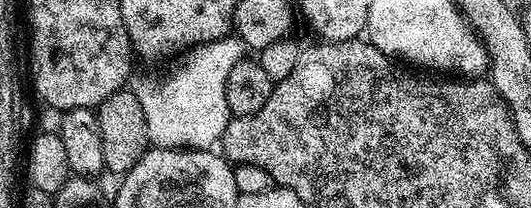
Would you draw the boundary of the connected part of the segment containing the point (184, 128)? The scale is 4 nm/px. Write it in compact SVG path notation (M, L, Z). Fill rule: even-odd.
M228 37L192 46L186 52L183 63L172 69L171 75L147 75L144 79L136 78L133 90L137 101L141 101L141 109L145 109L145 125L147 137L152 148L174 147L176 149L211 149L222 140L228 119L232 113L225 101L225 85L229 77L229 69L244 58L245 48L238 37Z

